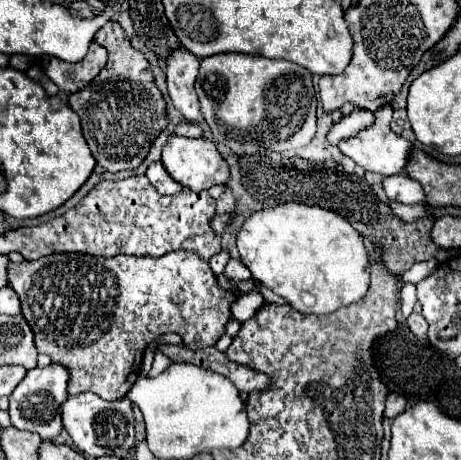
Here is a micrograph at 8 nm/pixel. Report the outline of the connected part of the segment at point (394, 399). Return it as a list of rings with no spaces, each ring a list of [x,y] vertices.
[[[389,394],[387,396],[387,408],[385,408],[385,416],[387,418],[395,418],[397,414],[401,414],[403,410],[405,410],[405,406],[407,406],[407,400],[403,398],[403,396],[399,396],[399,394]]]

